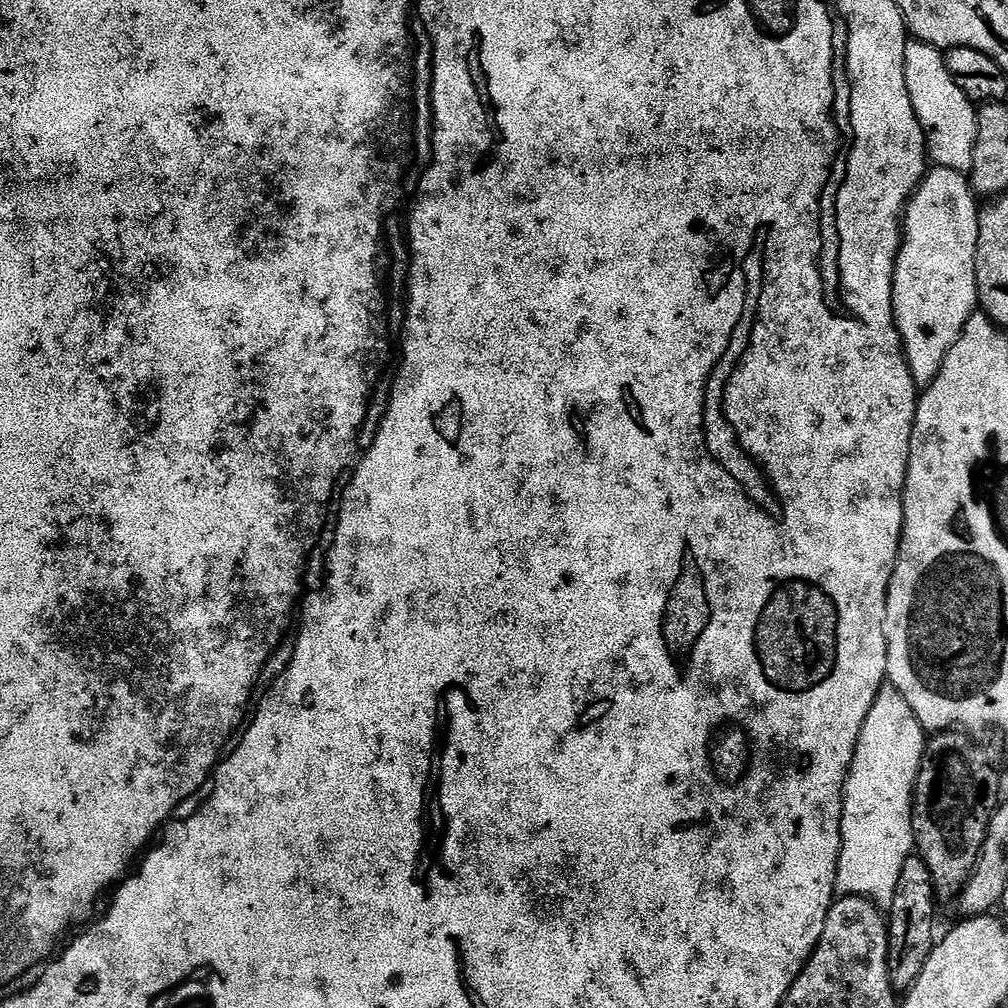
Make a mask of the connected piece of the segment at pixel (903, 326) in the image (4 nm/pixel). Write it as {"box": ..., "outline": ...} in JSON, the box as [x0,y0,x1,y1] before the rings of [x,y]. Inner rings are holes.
{"box":[892,167,979,390],"outline":[[[929,167],[904,210],[900,252],[896,255],[892,278],[892,313],[917,389],[923,390],[934,382],[950,346],[954,346],[966,322],[977,311],[976,247],[979,229],[978,197],[972,191],[969,177],[963,172]]]}

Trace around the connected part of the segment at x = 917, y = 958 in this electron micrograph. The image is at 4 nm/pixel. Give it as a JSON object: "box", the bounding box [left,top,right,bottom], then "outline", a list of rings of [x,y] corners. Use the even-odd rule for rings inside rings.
{"box":[887,854,936,990],"outline":[[[913,854],[906,858],[902,874],[898,874],[898,890],[887,913],[888,921],[888,973],[893,988],[907,990],[916,985],[934,947],[932,919],[936,916],[936,890],[932,886],[930,870],[924,859]]]}

